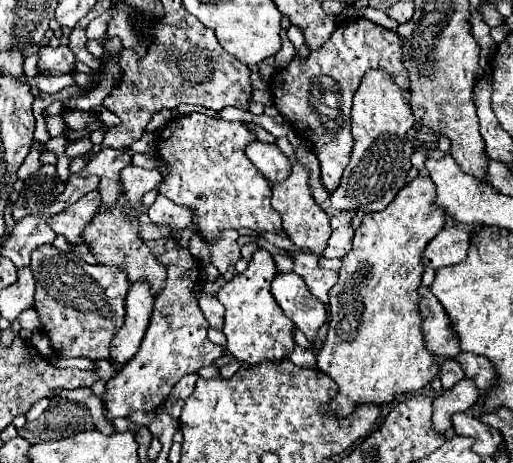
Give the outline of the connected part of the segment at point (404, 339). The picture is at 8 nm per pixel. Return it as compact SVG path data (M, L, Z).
M414 179L408 187L400 189L394 201L380 213L368 213L362 225L356 229L352 251L342 259L340 281L332 287L330 307L332 325L324 347L318 351L318 369L330 375L338 385L338 395L322 405L322 413L334 413L336 417L348 417L362 403L388 405L398 397L410 395L430 383L438 371L440 361L424 349L420 333L420 311L418 311L418 287L422 281L422 251L428 241L444 227L444 209L434 205L436 193L430 179Z

